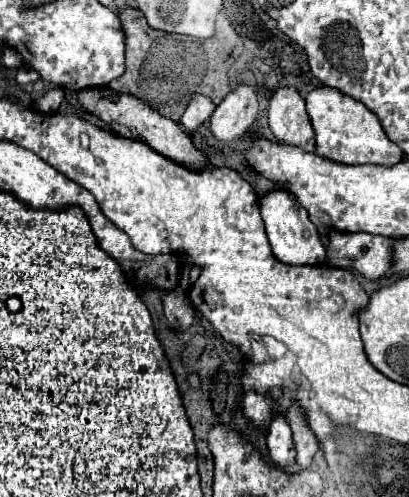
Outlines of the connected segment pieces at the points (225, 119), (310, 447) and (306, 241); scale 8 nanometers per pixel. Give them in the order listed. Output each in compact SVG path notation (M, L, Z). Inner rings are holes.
M236 86L212 112L210 132L220 142L232 142L240 138L256 120L258 100L250 86Z
M292 408L288 412L288 424L292 428L292 440L296 448L296 462L300 468L310 468L312 458L318 450L318 440L312 434L312 430L306 426L306 420L298 408Z
M274 188L274 190L266 192L260 198L260 214L266 224L272 252L278 260L282 260L286 264L324 264L326 248L320 240L318 228L310 222L308 212L298 204L298 200L294 196L290 196L282 188Z

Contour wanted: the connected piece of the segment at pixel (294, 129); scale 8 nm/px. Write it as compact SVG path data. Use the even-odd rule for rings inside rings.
M286 86L274 92L268 106L268 124L280 144L290 144L304 152L316 150L314 130L296 88Z

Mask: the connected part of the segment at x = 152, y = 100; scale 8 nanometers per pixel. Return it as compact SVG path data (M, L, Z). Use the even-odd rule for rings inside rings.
M122 6L118 10L118 18L126 36L126 72L118 80L112 80L108 84L112 90L132 94L138 100L150 104L150 108L154 108L162 116L176 122L196 94L208 96L214 104L218 104L228 94L230 66L226 58L234 50L240 50L240 36L234 32L232 24L224 14L218 14L216 34L210 40L154 30L148 26L144 12L130 6Z

